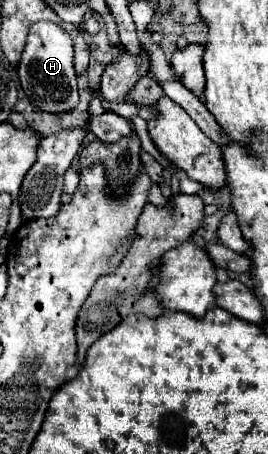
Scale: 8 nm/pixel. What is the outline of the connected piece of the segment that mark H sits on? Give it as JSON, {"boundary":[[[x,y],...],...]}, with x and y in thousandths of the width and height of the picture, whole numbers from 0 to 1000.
{"boundary":[[[131,48],[116,57],[63,163],[101,216],[160,247],[243,251],[265,247],[295,225],[287,172],[272,154],[272,93],[257,75],[205,48]]]}

